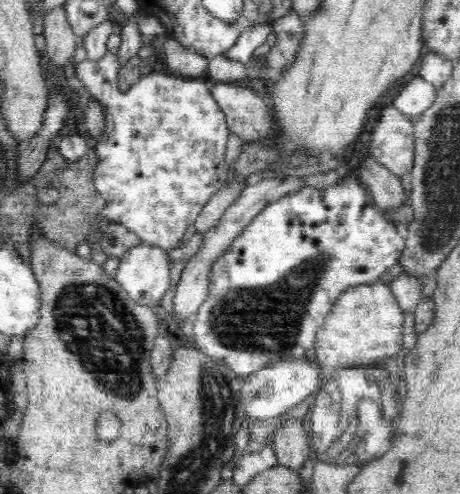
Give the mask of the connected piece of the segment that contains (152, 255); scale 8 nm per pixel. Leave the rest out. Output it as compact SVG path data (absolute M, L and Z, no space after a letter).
M141 242L121 256L120 264L114 274L114 280L128 293L128 297L136 303L158 308L164 293L170 285L170 263L166 250Z

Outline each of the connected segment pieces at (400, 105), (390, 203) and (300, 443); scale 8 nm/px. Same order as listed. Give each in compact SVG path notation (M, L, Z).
M420 76L409 81L396 96L394 106L408 118L414 120L434 104L437 88Z
M366 160L360 164L360 182L368 192L372 202L379 210L396 210L404 205L404 188L401 177L392 174L382 163Z
M286 419L277 429L272 434L272 442L278 464L294 471L300 470L306 459L313 458L302 422Z

